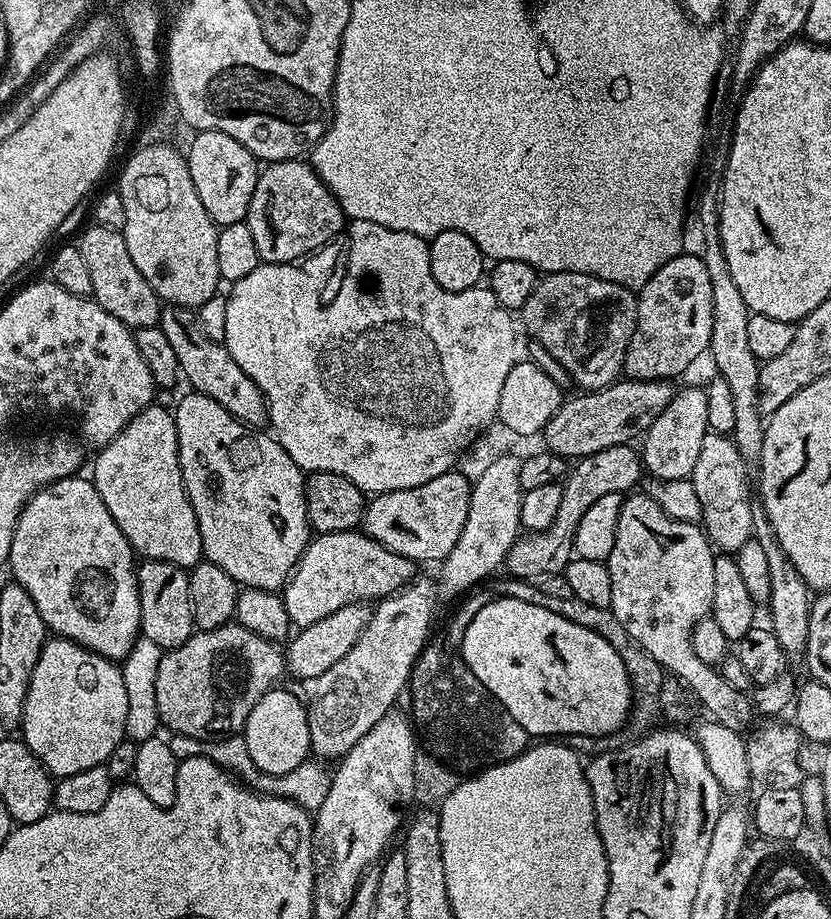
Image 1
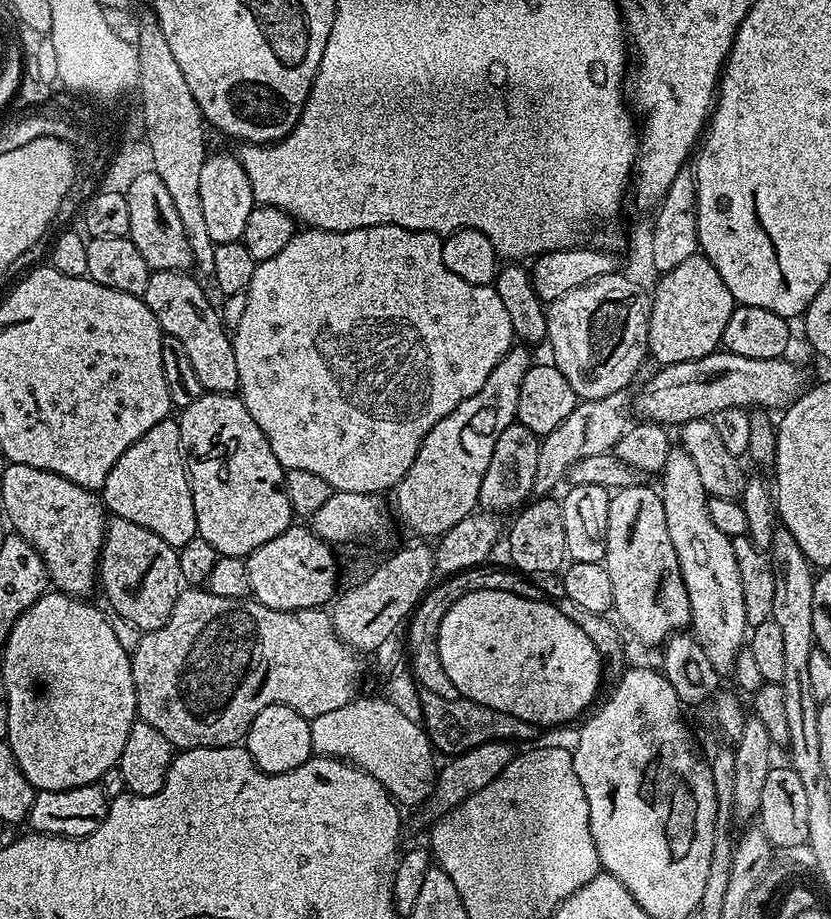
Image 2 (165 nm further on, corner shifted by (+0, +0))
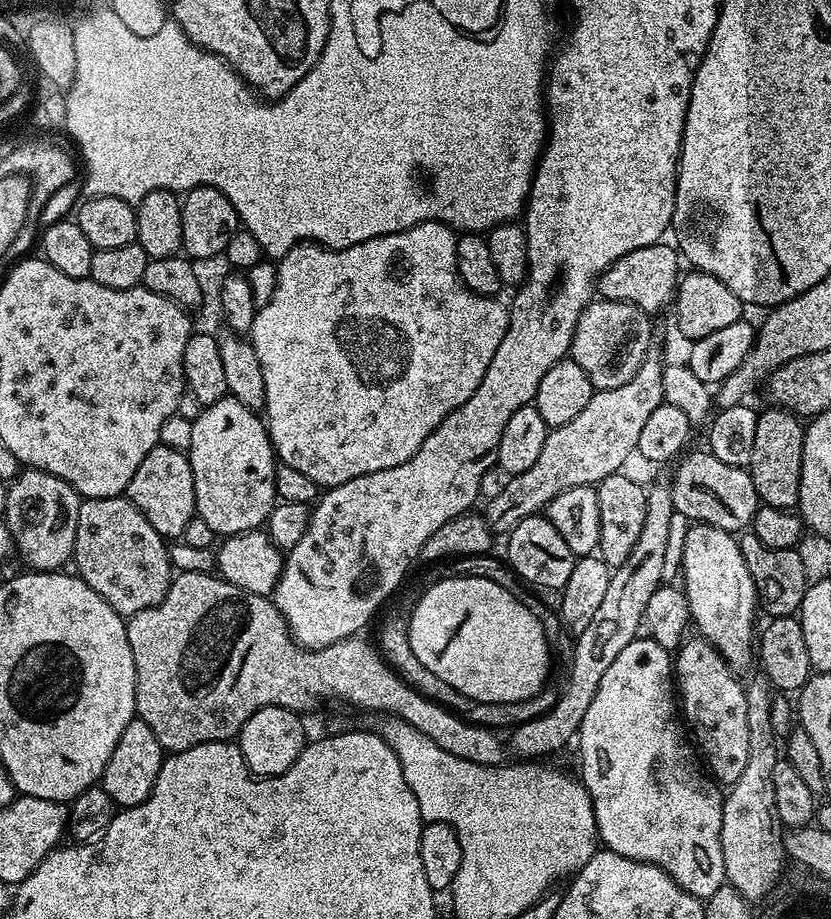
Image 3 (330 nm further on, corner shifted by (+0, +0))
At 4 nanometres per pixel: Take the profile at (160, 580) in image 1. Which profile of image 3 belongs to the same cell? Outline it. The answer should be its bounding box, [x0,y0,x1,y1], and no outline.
[75,495,174,618]

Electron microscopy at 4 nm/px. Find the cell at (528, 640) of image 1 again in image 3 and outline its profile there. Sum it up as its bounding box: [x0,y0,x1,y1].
[408,576,552,704]

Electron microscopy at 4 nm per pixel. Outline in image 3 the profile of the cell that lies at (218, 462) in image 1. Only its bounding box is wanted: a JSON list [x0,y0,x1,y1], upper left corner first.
[186,395,278,538]

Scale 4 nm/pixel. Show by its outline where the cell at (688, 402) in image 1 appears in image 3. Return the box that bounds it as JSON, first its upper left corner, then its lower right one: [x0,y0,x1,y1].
[680,523,758,670]

